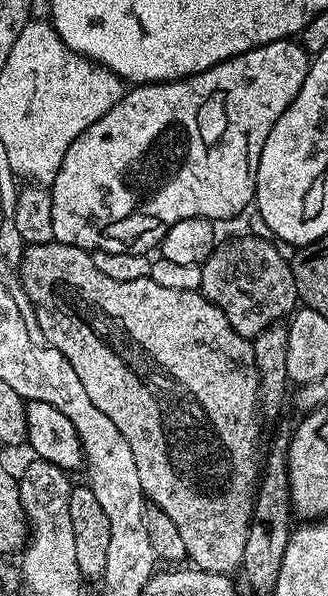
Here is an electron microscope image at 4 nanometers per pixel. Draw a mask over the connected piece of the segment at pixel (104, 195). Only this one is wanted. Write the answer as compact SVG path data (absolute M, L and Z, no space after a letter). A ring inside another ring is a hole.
M286 39L283 41L272 41L266 45L255 47L243 55L235 55L231 59L221 61L215 67L211 67L202 73L196 73L190 77L184 77L178 81L156 81L150 85L134 85L71 147L67 147L67 155L63 155L63 163L51 182L51 223L53 224L53 240L62 241L68 245L74 245L80 249L102 249L112 253L143 253L148 254L149 249L156 250L161 244L163 235L179 223L179 219L195 219L196 217L206 217L207 220L220 223L228 217L233 217L236 213L241 213L245 208L250 208L255 197L257 188L257 168L259 167L259 155L263 151L263 143L267 143L267 135L271 135L271 127L287 111L287 107L299 95L299 87L303 87L303 79L307 79L309 70L310 54L305 52L304 47L296 40Z

